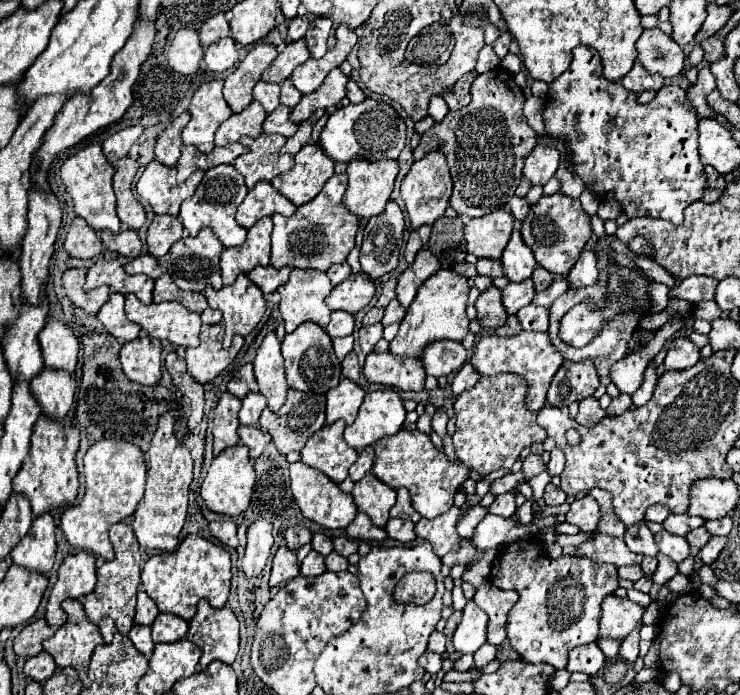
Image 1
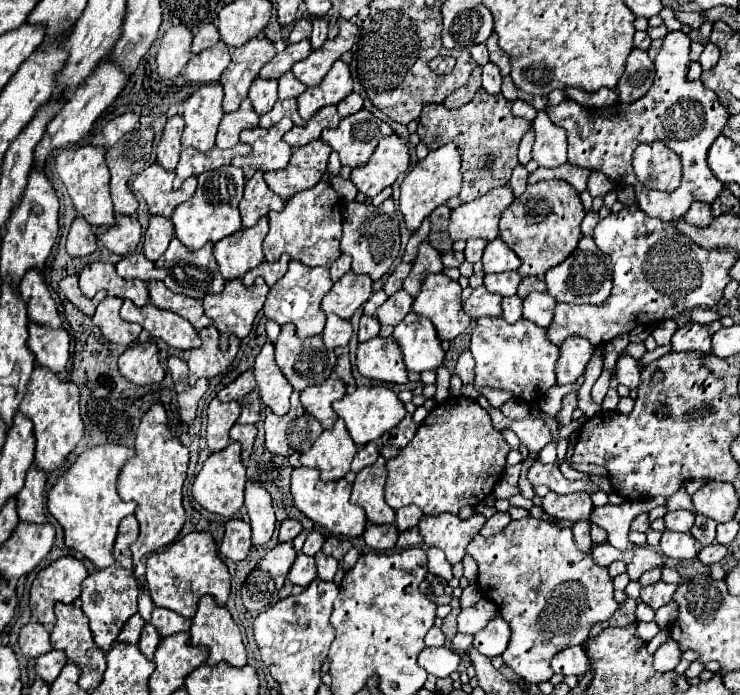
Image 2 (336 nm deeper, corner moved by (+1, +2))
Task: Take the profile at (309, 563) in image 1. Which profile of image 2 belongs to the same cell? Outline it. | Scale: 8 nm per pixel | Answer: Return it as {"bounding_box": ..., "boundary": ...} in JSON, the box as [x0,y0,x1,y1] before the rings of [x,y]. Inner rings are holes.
{"bounding_box":[289,554,317,586],"boundary":[[[297,554],[295,564],[289,570],[289,582],[297,584],[297,586],[309,586],[315,578],[317,578],[317,568],[315,568],[315,560],[307,554]]]}

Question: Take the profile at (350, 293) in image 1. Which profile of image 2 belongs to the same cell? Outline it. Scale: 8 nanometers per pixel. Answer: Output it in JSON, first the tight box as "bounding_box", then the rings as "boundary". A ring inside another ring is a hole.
{"bounding_box":[321,272,371,320],"boundary":[[[347,272],[325,294],[321,308],[325,314],[337,314],[339,318],[349,320],[355,314],[355,310],[369,300],[369,296],[371,296],[371,278],[367,278],[367,274]]]}

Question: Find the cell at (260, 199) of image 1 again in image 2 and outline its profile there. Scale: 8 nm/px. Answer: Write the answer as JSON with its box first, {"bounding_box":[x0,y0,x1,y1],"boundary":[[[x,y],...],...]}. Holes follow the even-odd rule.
{"bounding_box":[239,170,285,228],"boundary":[[[257,170],[251,180],[245,182],[245,196],[239,202],[239,212],[243,218],[243,228],[253,226],[261,216],[267,216],[271,210],[279,212],[285,208],[285,200],[277,196],[263,180],[263,172]]]}

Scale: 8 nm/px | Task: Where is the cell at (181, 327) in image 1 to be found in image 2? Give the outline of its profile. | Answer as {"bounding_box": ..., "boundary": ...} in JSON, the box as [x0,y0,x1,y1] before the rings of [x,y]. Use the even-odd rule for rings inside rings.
{"bounding_box":[121,300,199,350],"boundary":[[[125,300],[121,306],[121,318],[141,324],[151,336],[161,338],[171,348],[191,350],[199,346],[197,330],[185,318],[177,316],[171,310],[157,308],[155,304],[135,306],[131,300]]]}

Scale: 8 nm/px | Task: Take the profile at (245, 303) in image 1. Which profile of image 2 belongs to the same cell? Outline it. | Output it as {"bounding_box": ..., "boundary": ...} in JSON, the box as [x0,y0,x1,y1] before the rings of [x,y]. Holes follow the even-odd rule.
{"bounding_box":[203,278,267,350],"boundary":[[[257,278],[251,288],[243,286],[241,280],[229,280],[229,282],[225,282],[225,290],[221,294],[207,294],[203,298],[205,314],[213,320],[215,328],[221,334],[221,342],[219,342],[221,350],[227,348],[227,342],[229,342],[231,334],[235,334],[237,338],[245,338],[251,332],[255,316],[259,314],[259,310],[265,304],[265,294],[267,294],[267,286],[265,286],[265,282],[261,278]]]}

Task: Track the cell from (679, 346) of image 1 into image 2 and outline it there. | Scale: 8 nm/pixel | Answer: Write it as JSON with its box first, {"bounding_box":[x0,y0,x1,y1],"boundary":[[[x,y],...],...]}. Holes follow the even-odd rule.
{"bounding_box":[673,322,711,352],"boundary":[[[689,322],[681,328],[677,328],[677,332],[673,334],[673,350],[675,352],[711,352],[711,334],[709,328],[705,324],[695,324]]]}

